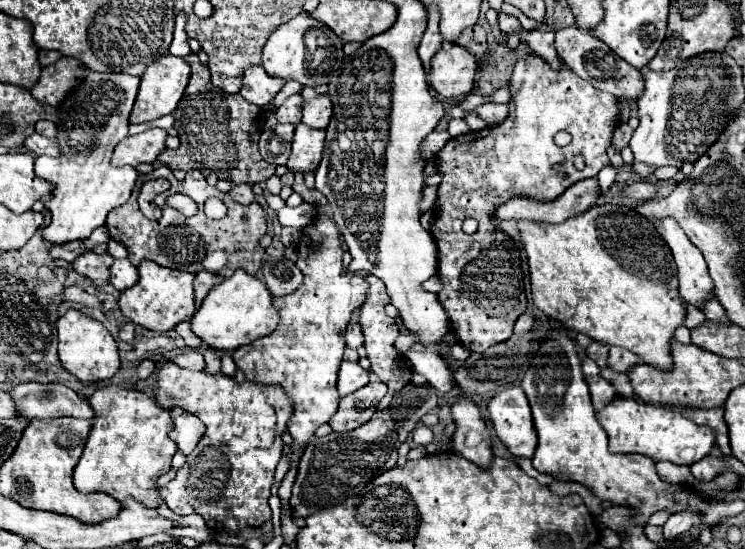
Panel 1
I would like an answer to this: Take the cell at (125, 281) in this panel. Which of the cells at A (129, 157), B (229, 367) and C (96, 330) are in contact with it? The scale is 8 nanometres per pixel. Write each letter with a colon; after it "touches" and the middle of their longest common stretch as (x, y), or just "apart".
A: apart
B: apart
C: apart

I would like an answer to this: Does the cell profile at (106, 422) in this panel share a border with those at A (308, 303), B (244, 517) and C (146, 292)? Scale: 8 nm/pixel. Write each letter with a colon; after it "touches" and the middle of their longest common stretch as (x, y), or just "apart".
A: apart
B: touches (161, 405)
C: apart

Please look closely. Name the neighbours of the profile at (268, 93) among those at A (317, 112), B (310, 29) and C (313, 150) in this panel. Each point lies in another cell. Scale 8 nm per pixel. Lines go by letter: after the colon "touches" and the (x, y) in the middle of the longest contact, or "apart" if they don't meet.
A: apart
B: touches (272, 75)
C: apart

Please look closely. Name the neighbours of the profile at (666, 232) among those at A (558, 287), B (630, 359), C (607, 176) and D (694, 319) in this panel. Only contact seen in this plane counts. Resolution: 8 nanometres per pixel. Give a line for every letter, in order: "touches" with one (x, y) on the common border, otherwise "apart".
A: touches (673, 259)
B: apart
C: apart
D: touches (694, 306)

